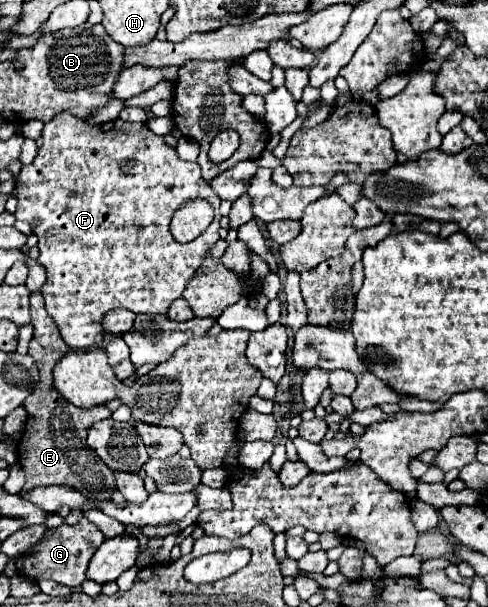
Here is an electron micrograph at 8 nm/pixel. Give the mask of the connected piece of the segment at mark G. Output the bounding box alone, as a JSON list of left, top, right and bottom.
[21,517,105,587]

